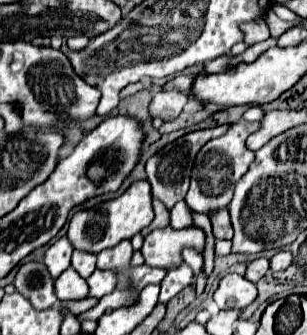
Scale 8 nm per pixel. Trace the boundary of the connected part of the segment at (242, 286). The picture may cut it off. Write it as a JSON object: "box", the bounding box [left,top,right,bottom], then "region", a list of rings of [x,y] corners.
{"box":[213,273,255,309],"region":[[[237,273],[225,275],[213,295],[219,309],[245,309],[249,303],[253,303],[255,297],[255,285]]]}

